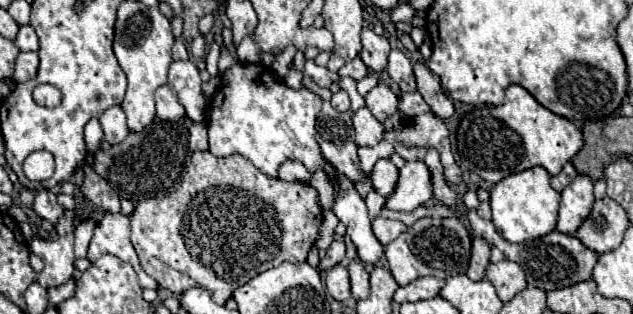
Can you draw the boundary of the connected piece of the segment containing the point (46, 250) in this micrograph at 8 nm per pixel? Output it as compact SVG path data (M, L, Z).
M77 208L65 210L63 216L59 218L59 222L55 224L55 232L57 232L57 240L49 242L49 240L41 240L41 238L31 238L29 240L29 248L35 256L41 256L45 262L43 272L39 274L39 284L43 288L49 286L61 286L65 284L71 274L73 274L73 262L75 262L75 254L73 254L73 244L75 244L75 222L81 218Z

